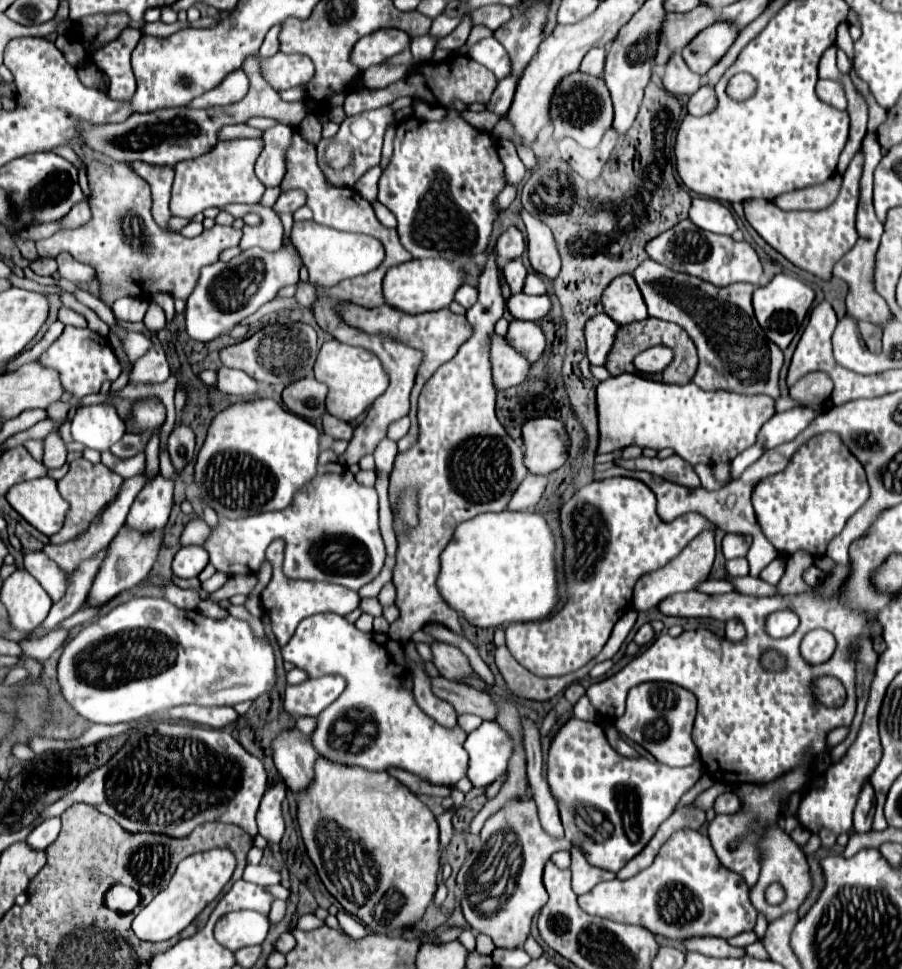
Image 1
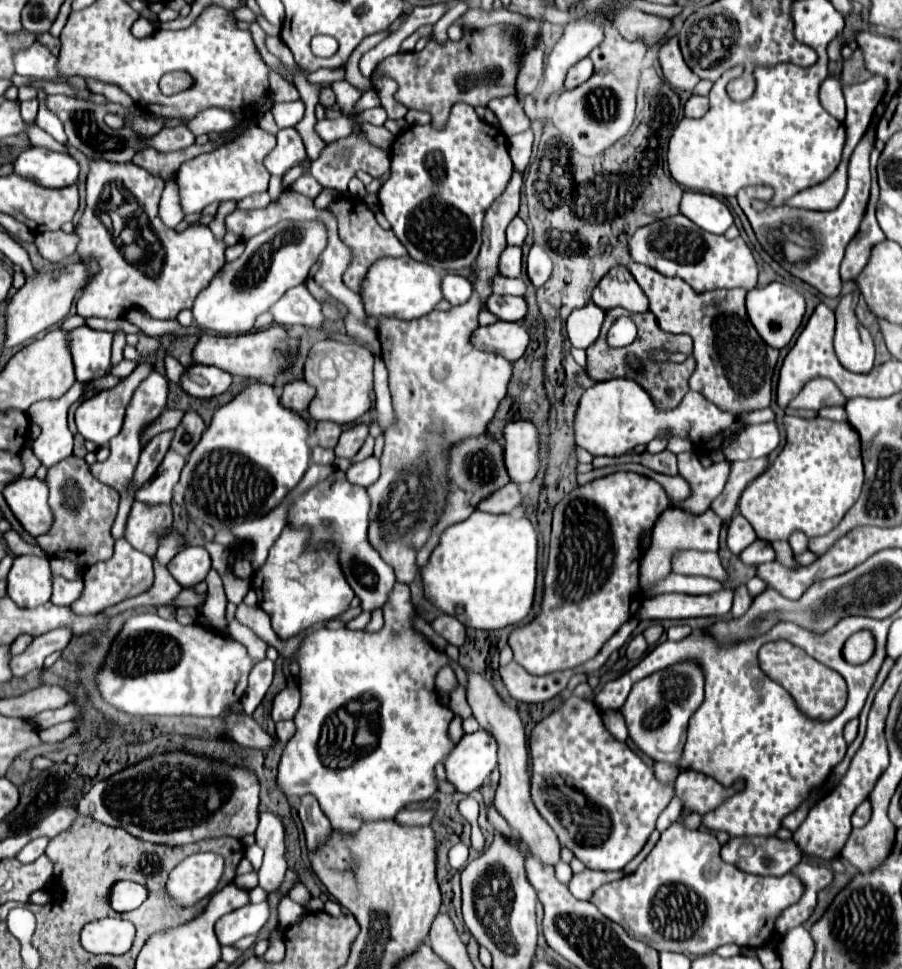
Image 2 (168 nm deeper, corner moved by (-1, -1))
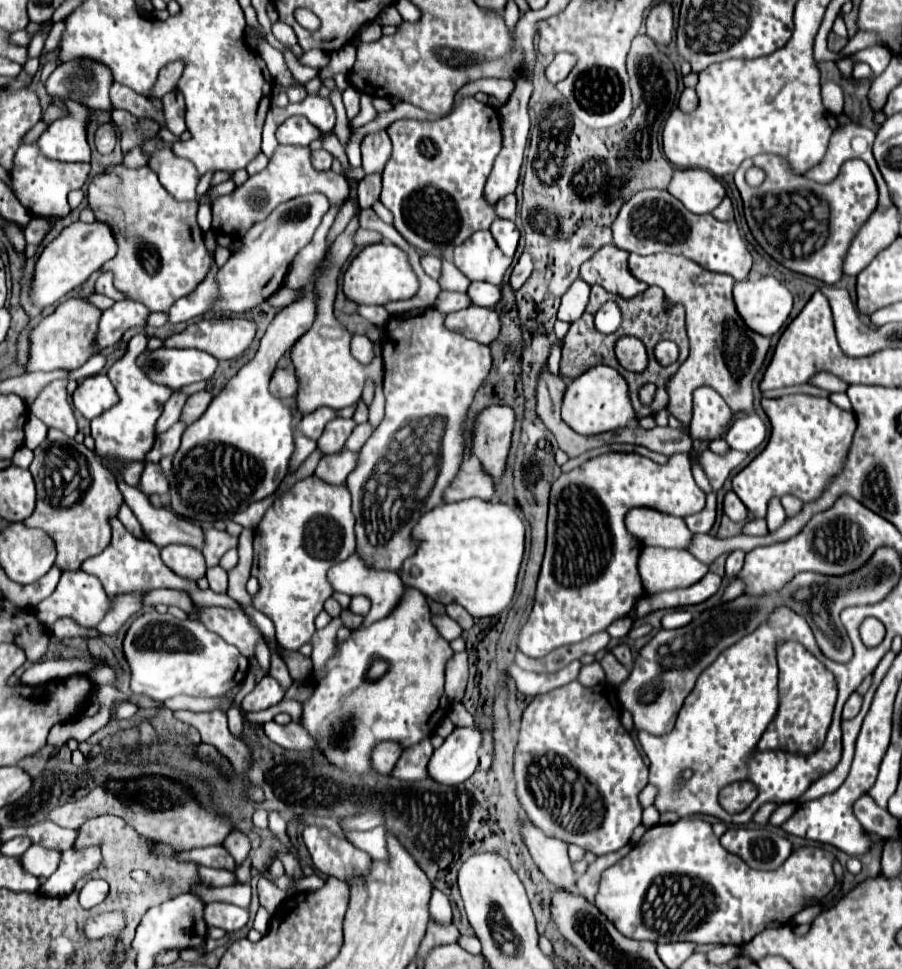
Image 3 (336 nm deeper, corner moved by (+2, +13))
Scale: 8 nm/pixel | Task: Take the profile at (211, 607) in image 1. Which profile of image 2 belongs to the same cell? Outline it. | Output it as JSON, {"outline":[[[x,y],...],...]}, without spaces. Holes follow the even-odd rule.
{"outline":[[[212,570],[206,578],[206,584],[208,584],[208,596],[206,596],[206,604],[204,604],[204,610],[202,614],[208,618],[208,622],[212,624],[214,630],[224,630],[228,624],[226,624],[226,618],[224,618],[224,612],[226,612],[226,594],[224,594],[224,588],[222,588],[222,580],[220,576]]]}

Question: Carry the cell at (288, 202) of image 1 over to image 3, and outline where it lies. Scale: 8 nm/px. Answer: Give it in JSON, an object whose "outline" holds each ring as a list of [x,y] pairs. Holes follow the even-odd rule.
{"outline":[[[315,150],[311,152],[311,164],[315,170],[331,170],[331,162],[333,162],[333,156],[327,152],[327,150]]]}

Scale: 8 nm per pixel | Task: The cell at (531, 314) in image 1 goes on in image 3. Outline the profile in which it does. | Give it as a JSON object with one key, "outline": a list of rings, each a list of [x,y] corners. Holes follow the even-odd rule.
{"outline":[[[471,282],[467,294],[475,306],[487,306],[487,308],[493,308],[495,304],[499,304],[503,296],[501,288],[489,282]]]}

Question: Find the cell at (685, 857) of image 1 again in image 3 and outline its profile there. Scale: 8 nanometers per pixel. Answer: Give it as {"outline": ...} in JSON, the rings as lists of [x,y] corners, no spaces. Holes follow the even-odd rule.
{"outline":[[[681,818],[675,824],[657,824],[649,828],[639,846],[603,872],[595,906],[627,938],[651,940],[657,944],[689,940],[695,944],[743,946],[761,930],[787,924],[799,912],[797,906],[801,906],[801,898],[823,898],[835,886],[833,860],[835,856],[821,848],[799,848],[777,870],[755,870],[719,844],[709,822],[701,818]]]}

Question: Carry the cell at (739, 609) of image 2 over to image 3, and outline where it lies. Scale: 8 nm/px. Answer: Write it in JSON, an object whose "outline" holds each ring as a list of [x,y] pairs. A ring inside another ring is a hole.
{"outline":[[[735,550],[735,552],[729,554],[727,564],[725,564],[725,574],[729,576],[729,580],[737,578],[737,574],[739,574],[741,568],[743,568],[743,560],[745,560],[745,552],[743,552],[743,550]]]}

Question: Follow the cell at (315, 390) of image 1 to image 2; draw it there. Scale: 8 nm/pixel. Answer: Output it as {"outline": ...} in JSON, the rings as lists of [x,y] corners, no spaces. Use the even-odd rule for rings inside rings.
{"outline":[[[296,380],[296,382],[290,382],[284,386],[280,402],[294,412],[302,412],[308,408],[314,394],[316,394],[316,390],[310,384],[306,384],[304,380]]]}

